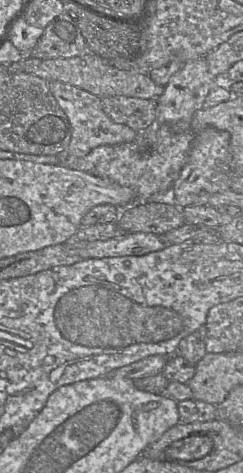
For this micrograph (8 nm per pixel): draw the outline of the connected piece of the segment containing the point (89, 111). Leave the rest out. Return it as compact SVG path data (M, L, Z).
M47 81L57 103L66 114L71 125L71 140L66 153L75 157L87 155L102 145L119 145L133 142L138 132L130 127L115 123L102 109L101 99L81 88L61 81Z

